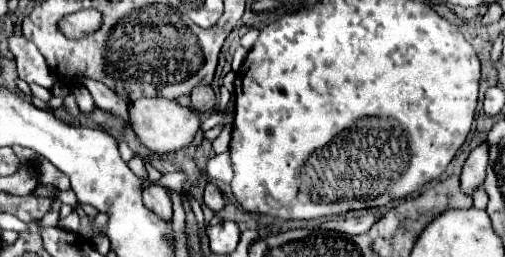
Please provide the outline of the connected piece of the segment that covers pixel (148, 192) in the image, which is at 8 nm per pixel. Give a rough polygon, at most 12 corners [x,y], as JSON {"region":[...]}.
{"region":[[163,185],[143,189],[143,201],[159,217],[171,219],[171,195]]}

